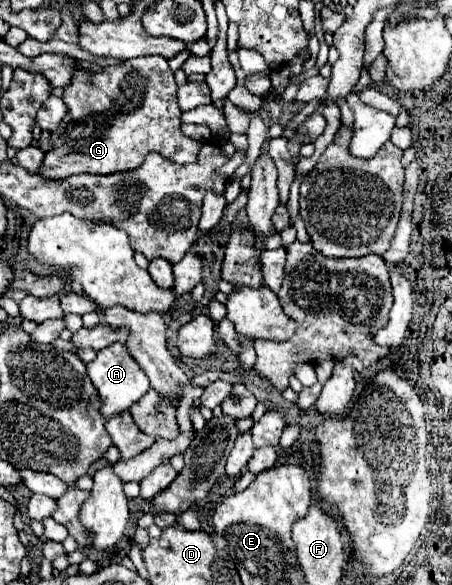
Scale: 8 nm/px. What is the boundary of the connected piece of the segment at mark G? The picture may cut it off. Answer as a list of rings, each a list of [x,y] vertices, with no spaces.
[[[140,56],[140,58],[134,58],[134,60],[126,60],[126,62],[122,62],[116,68],[104,68],[102,74],[94,74],[96,84],[90,84],[86,78],[88,78],[86,72],[80,70],[76,74],[76,78],[74,78],[74,84],[70,84],[64,90],[64,104],[68,106],[68,114],[60,122],[58,130],[52,132],[52,142],[54,142],[54,148],[56,150],[50,150],[46,154],[44,164],[40,168],[40,176],[52,178],[52,180],[62,180],[62,178],[68,178],[68,176],[74,176],[74,174],[114,174],[114,172],[126,172],[126,170],[138,168],[148,152],[158,152],[164,158],[168,158],[170,162],[176,162],[176,164],[190,164],[190,162],[194,162],[198,158],[198,152],[200,152],[200,146],[202,144],[198,140],[192,140],[192,138],[184,136],[182,130],[180,130],[180,124],[182,122],[180,122],[180,108],[178,108],[178,102],[176,102],[176,90],[178,90],[178,86],[174,82],[174,72],[168,68],[168,60],[166,58],[162,58],[162,56]]]

